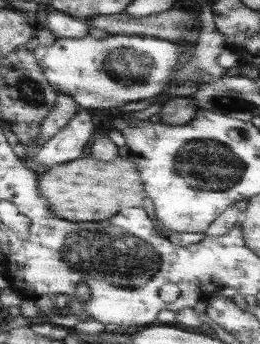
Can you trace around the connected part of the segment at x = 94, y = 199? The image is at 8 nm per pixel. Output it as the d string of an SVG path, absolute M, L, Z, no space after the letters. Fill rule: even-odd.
M82 157L63 164L50 166L42 175L35 175L38 193L46 201L48 211L66 221L101 222L122 207L140 207L146 197L142 183L130 161L98 161Z

